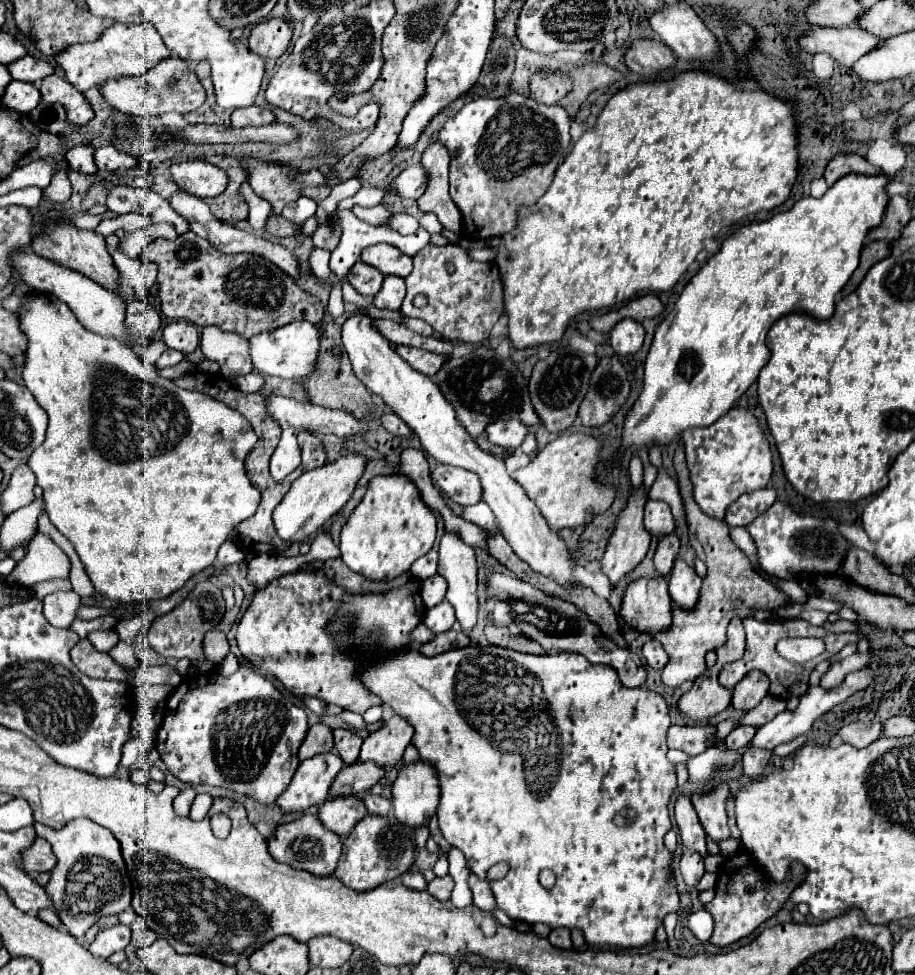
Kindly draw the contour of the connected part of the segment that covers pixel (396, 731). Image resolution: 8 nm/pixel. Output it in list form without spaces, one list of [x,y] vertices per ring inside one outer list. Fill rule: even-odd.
[[[390,716],[384,720],[384,726],[372,732],[360,750],[360,760],[374,762],[380,768],[394,768],[404,754],[404,748],[410,744],[414,728],[400,716]]]

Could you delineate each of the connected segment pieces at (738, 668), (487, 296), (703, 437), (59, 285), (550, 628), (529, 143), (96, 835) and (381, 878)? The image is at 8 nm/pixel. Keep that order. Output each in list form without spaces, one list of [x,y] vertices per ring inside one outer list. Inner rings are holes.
[[[744,618],[744,630],[746,630],[746,652],[744,652],[744,658],[738,660],[738,662],[732,662],[732,664],[724,664],[724,668],[720,670],[718,674],[718,680],[724,688],[732,690],[750,670],[760,670],[764,672],[768,678],[770,678],[770,692],[776,696],[776,698],[790,698],[796,690],[798,690],[798,696],[804,696],[804,692],[810,688],[808,684],[808,676],[814,668],[814,664],[806,664],[806,666],[800,666],[800,664],[792,664],[784,658],[780,658],[780,654],[776,652],[776,642],[780,638],[794,638],[794,636],[812,636],[812,638],[820,638],[824,640],[826,644],[826,650],[822,654],[820,660],[828,660],[832,658],[834,654],[838,654],[846,644],[858,644],[858,634],[856,632],[842,632],[842,634],[832,634],[832,632],[826,632],[824,628],[820,626],[812,626],[808,624],[806,620],[800,620],[800,618],[794,618],[794,620],[764,620],[764,622],[758,622],[754,618]]]
[[[426,244],[414,256],[414,270],[406,276],[406,288],[408,292],[400,308],[402,314],[426,320],[440,338],[450,342],[486,342],[490,328],[502,314],[502,282],[496,264],[470,260],[466,250],[456,244]],[[446,262],[452,262],[456,266],[452,274],[446,272]],[[418,292],[424,292],[428,296],[426,308],[414,308],[412,300]]]
[[[732,408],[720,420],[706,428],[690,428],[682,432],[694,500],[710,518],[724,520],[726,510],[740,494],[760,490],[772,474],[772,452],[752,412]]]
[[[26,250],[26,252],[18,252],[14,254],[14,268],[20,270],[20,276],[22,280],[30,286],[30,290],[38,290],[38,292],[46,292],[46,294],[52,294],[56,298],[60,298],[62,302],[68,304],[68,308],[76,314],[76,318],[92,332],[98,332],[102,336],[110,336],[110,338],[118,338],[122,342],[127,343],[133,349],[140,347],[145,350],[152,340],[144,340],[140,338],[136,342],[127,342],[126,328],[124,326],[125,314],[126,314],[126,302],[124,298],[118,296],[116,292],[110,292],[110,290],[104,290],[100,288],[96,282],[92,282],[90,278],[86,278],[84,274],[78,274],[70,268],[64,268],[56,262],[50,262],[46,258],[40,258],[36,256],[34,252]]]
[[[490,572],[484,580],[484,586],[486,596],[496,602],[494,610],[490,612],[494,624],[516,624],[524,636],[538,642],[546,652],[578,652],[586,656],[592,664],[608,664],[616,668],[620,682],[628,688],[636,688],[646,682],[646,668],[640,662],[640,656],[632,650],[616,646],[608,636],[602,634],[602,630],[592,620],[588,620],[588,614],[584,610],[570,604],[568,600],[546,594],[518,580],[510,572]]]
[[[522,94],[478,98],[468,102],[456,116],[448,118],[438,140],[450,152],[450,192],[462,214],[462,234],[468,240],[486,242],[488,238],[502,236],[516,226],[516,208],[522,204],[534,204],[534,200],[538,200],[552,182],[552,174],[570,146],[568,130],[570,116],[562,106],[538,104],[534,98],[526,98]]]
[[[86,818],[72,820],[62,830],[52,830],[44,824],[34,824],[36,834],[50,842],[56,856],[56,866],[50,872],[46,894],[50,896],[60,922],[66,930],[82,940],[84,932],[102,916],[118,916],[132,902],[132,884],[120,856],[120,844],[110,830]]]
[[[366,816],[362,818],[352,834],[344,840],[342,860],[334,876],[342,880],[346,886],[358,892],[368,892],[378,888],[380,884],[402,876],[414,862],[416,844],[412,842],[412,834],[408,828],[402,828],[392,816]]]

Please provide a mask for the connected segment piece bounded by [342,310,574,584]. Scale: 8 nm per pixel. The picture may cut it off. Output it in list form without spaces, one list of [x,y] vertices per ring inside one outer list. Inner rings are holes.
[[[354,310],[342,324],[342,344],[344,350],[348,352],[348,358],[358,380],[372,394],[378,394],[388,406],[394,408],[394,412],[414,430],[414,434],[422,442],[422,448],[434,460],[444,464],[456,464],[478,474],[482,484],[482,500],[492,508],[494,516],[498,518],[496,522],[502,528],[504,538],[508,540],[512,550],[522,560],[526,560],[530,568],[542,572],[544,576],[556,578],[560,584],[572,584],[574,582],[570,570],[572,560],[564,540],[560,540],[550,530],[550,526],[538,512],[536,504],[528,498],[526,490],[520,484],[516,484],[516,480],[506,472],[504,460],[492,452],[482,450],[476,444],[476,440],[462,428],[462,424],[458,424],[454,408],[446,404],[446,398],[442,396],[442,392],[438,392],[438,386],[428,376],[414,372],[414,368],[410,368],[402,358],[398,358],[396,352],[390,348],[390,342],[374,324],[376,318],[364,314],[362,310]]]

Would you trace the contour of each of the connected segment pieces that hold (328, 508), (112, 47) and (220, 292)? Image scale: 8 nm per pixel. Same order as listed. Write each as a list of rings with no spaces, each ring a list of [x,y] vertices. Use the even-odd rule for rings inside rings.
[[[344,454],[336,462],[328,462],[322,468],[304,472],[298,480],[292,482],[292,488],[286,492],[284,500],[274,510],[274,526],[278,536],[282,536],[284,542],[296,544],[310,538],[314,532],[318,532],[352,496],[356,482],[360,480],[364,472],[364,458],[356,454]]]
[[[118,22],[110,26],[96,42],[72,44],[70,48],[54,56],[54,60],[64,70],[66,80],[74,84],[80,92],[86,92],[92,86],[100,86],[108,78],[144,74],[154,64],[158,64],[158,60],[164,60],[166,56],[170,56],[170,50],[164,46],[160,34],[150,22],[144,22],[144,24]]]
[[[192,232],[180,234],[176,240],[154,240],[146,248],[144,258],[158,264],[160,306],[166,318],[188,320],[198,326],[218,326],[224,332],[236,332],[242,338],[294,320],[308,320],[322,326],[324,306],[320,300],[298,288],[292,276],[262,256],[248,252],[224,254]],[[190,272],[192,290],[186,290],[186,286],[190,286]]]

